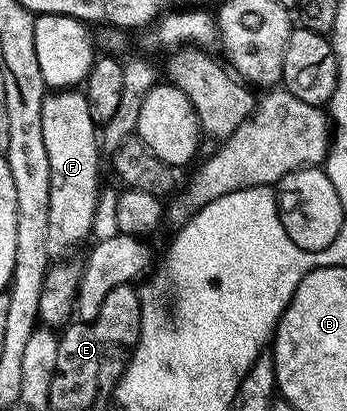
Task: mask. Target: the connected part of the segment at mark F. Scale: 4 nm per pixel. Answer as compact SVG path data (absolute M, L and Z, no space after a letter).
M75 87L48 92L41 107L41 135L45 138L45 152L49 154L49 255L52 259L63 259L74 254L71 252L90 235L99 209L101 137L93 115L89 115L86 92Z

